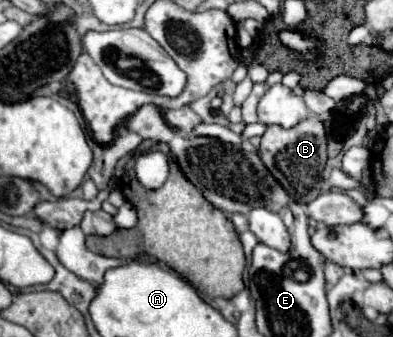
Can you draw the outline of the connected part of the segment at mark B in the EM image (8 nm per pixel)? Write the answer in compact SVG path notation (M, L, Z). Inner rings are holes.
M305 118L293 128L283 126L269 126L267 132L261 136L259 156L265 166L271 170L283 186L287 186L289 194L297 202L311 202L319 196L321 174L327 162L327 136L323 122L319 118Z

